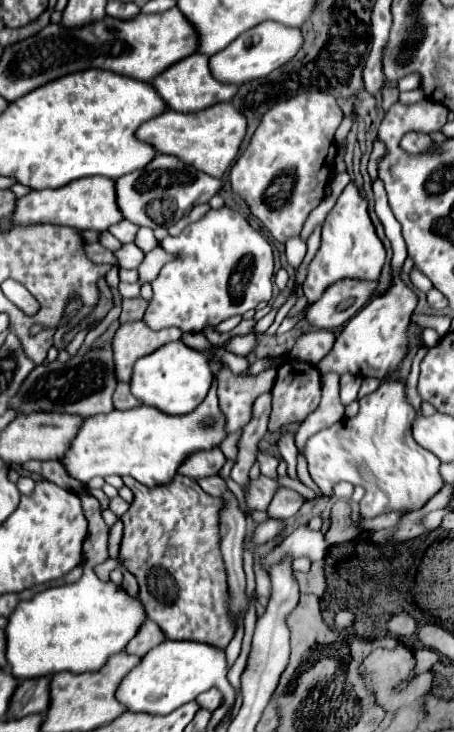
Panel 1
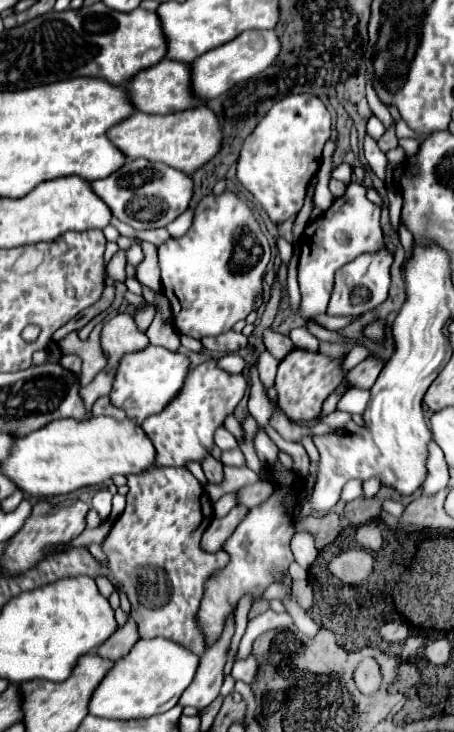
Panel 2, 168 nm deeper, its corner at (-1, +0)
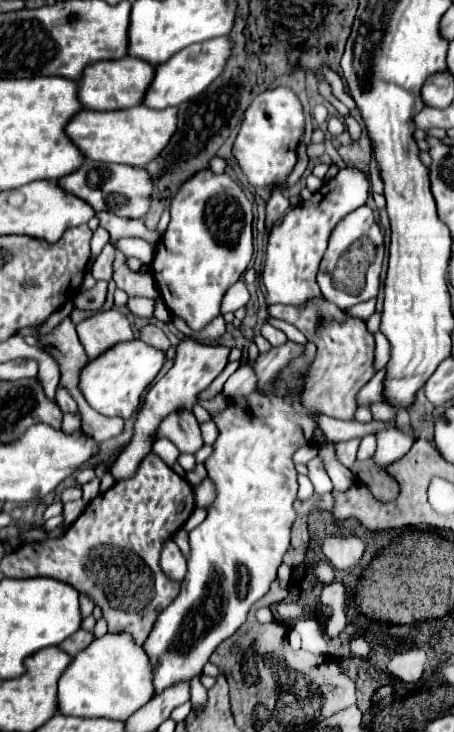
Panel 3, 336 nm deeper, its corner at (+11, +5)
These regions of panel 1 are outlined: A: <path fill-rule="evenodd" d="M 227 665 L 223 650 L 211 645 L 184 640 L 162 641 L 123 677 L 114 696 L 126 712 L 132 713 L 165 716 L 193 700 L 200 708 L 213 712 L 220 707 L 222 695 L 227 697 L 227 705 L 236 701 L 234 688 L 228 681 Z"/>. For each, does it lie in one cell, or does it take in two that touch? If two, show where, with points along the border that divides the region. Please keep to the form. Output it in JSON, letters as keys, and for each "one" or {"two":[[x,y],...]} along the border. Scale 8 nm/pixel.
{"A":{"two":[[222,694],[215,687],[211,687],[203,691],[194,700]]}}

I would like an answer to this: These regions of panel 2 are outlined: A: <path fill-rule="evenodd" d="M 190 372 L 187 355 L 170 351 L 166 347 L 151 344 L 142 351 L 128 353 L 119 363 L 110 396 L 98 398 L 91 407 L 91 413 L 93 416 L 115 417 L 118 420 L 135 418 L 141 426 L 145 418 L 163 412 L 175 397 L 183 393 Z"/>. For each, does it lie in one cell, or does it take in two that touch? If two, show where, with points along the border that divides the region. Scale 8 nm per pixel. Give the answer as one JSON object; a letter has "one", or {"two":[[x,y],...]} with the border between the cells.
{"A":{"two":[[108,396],[114,404],[123,410],[127,417]]}}

